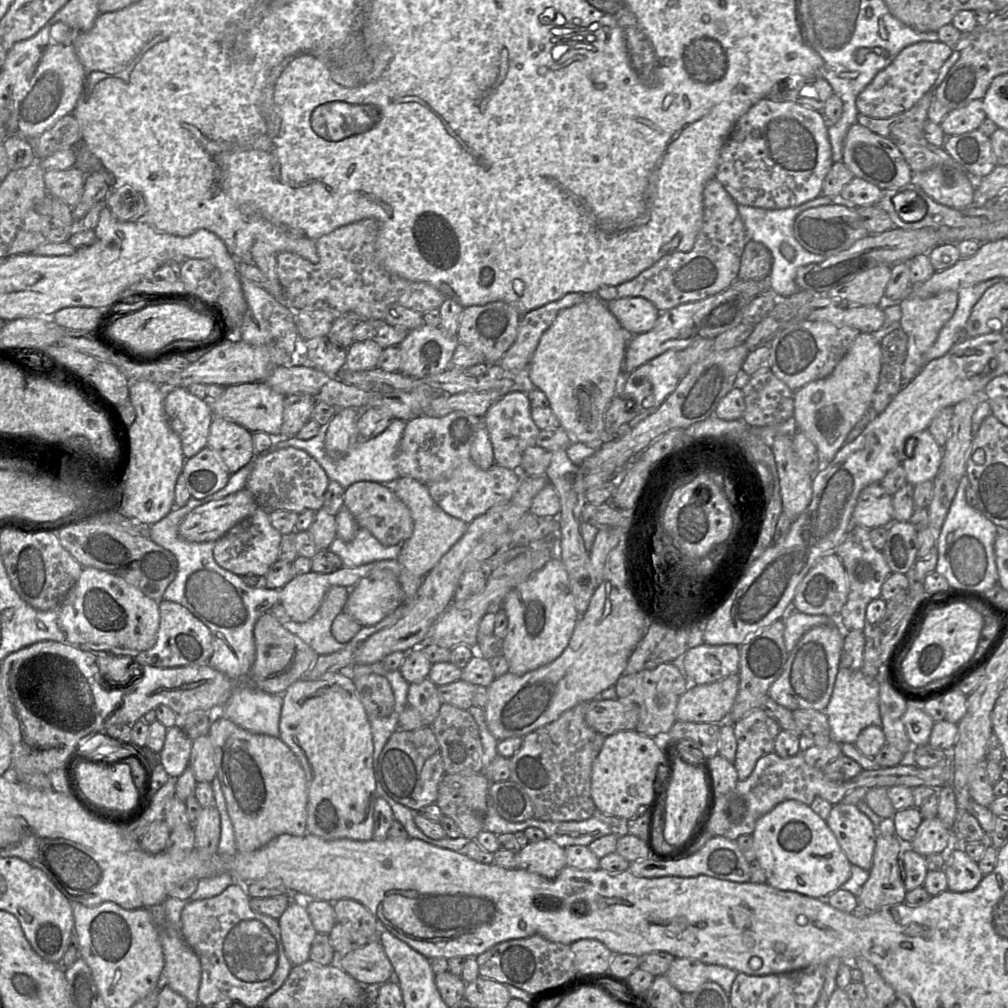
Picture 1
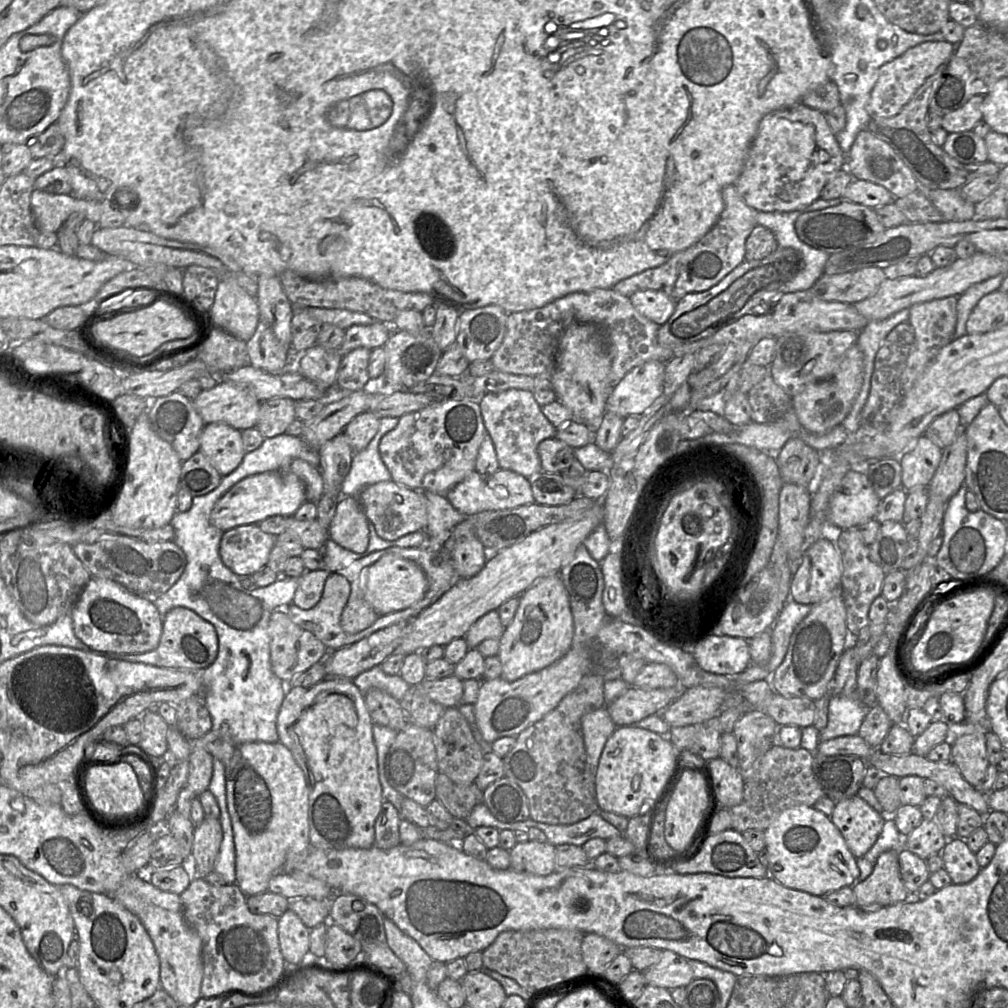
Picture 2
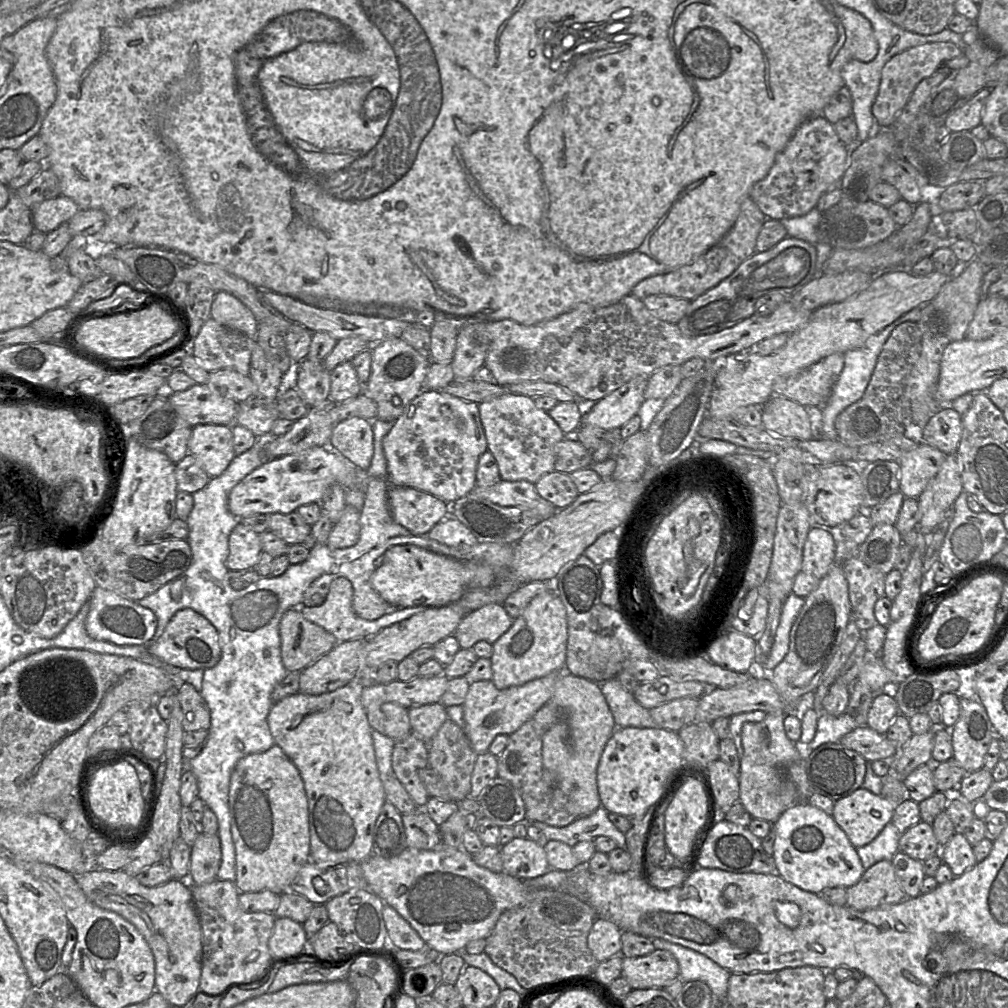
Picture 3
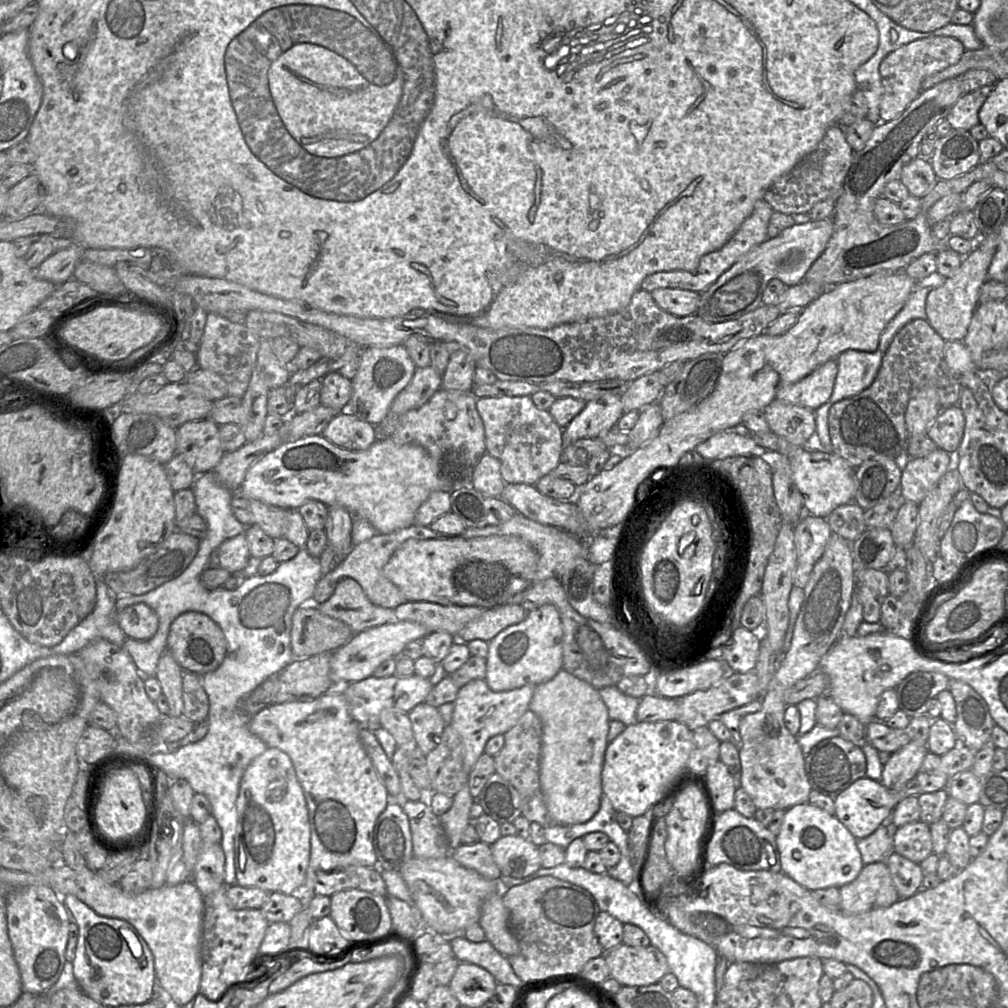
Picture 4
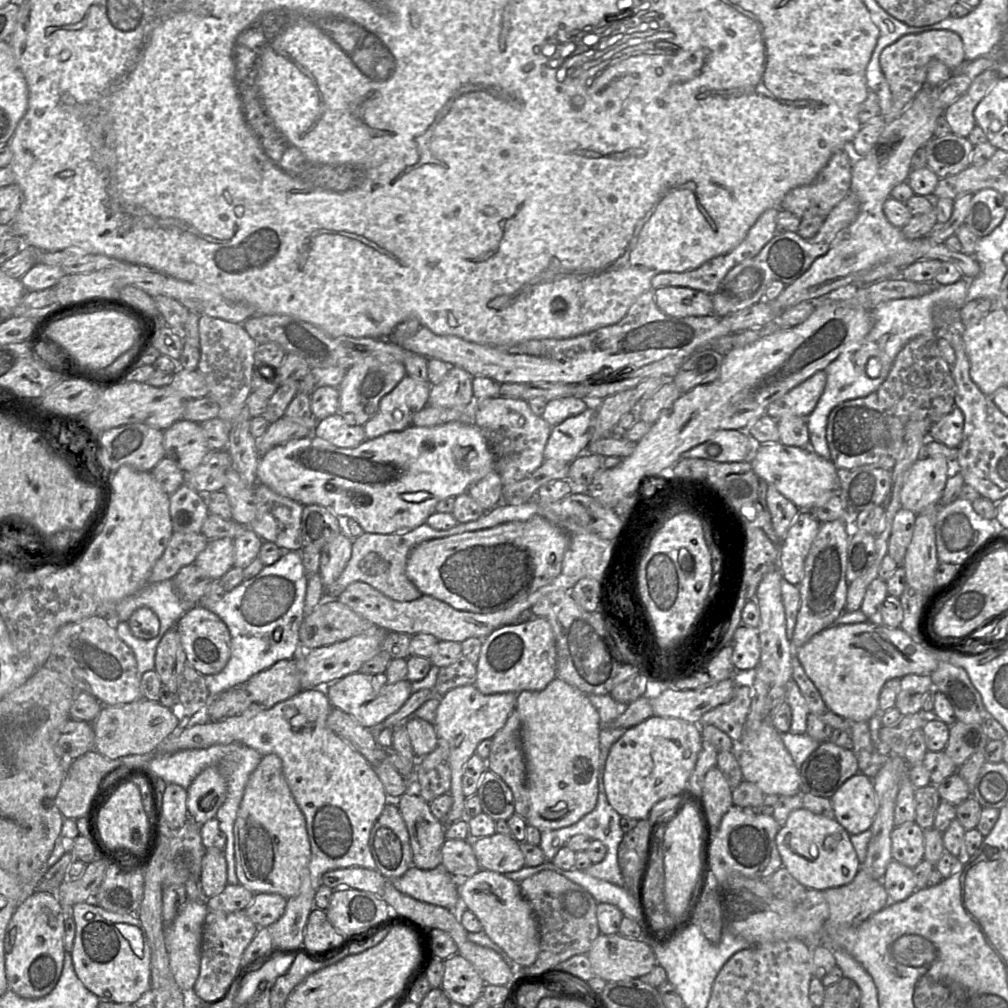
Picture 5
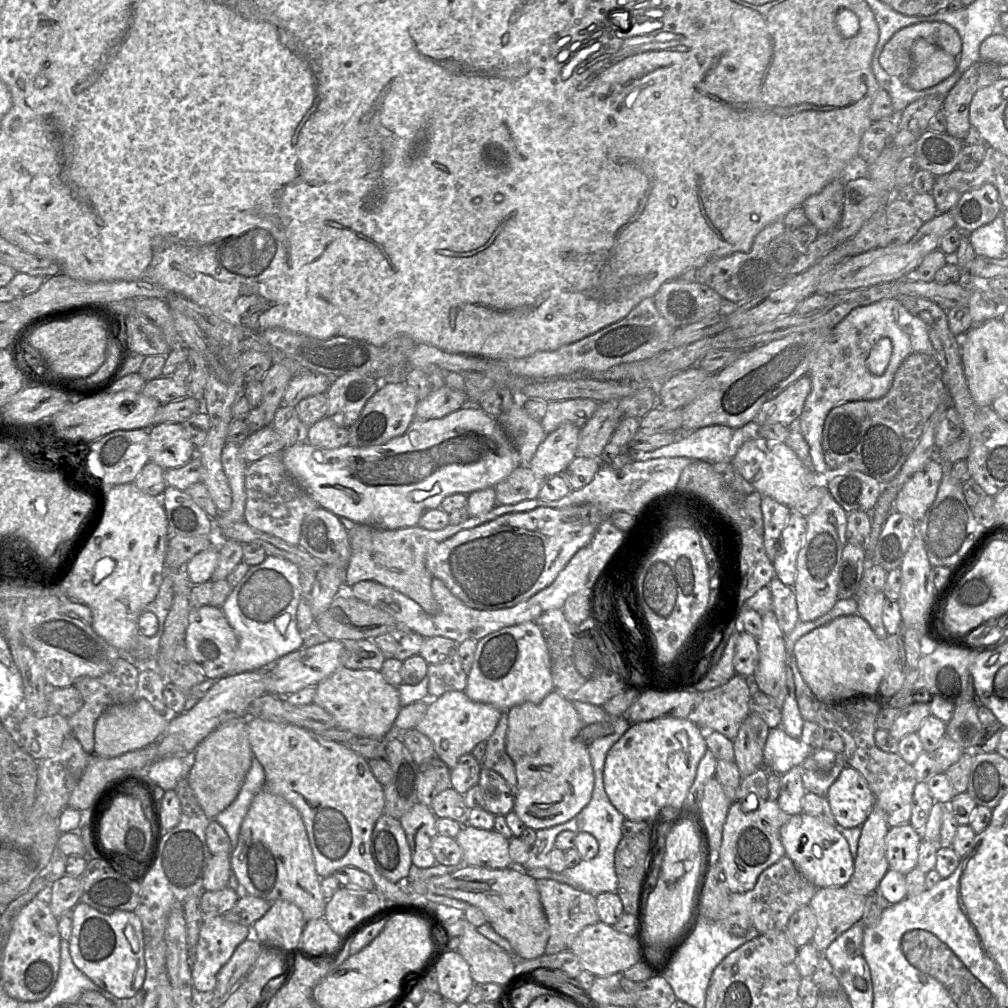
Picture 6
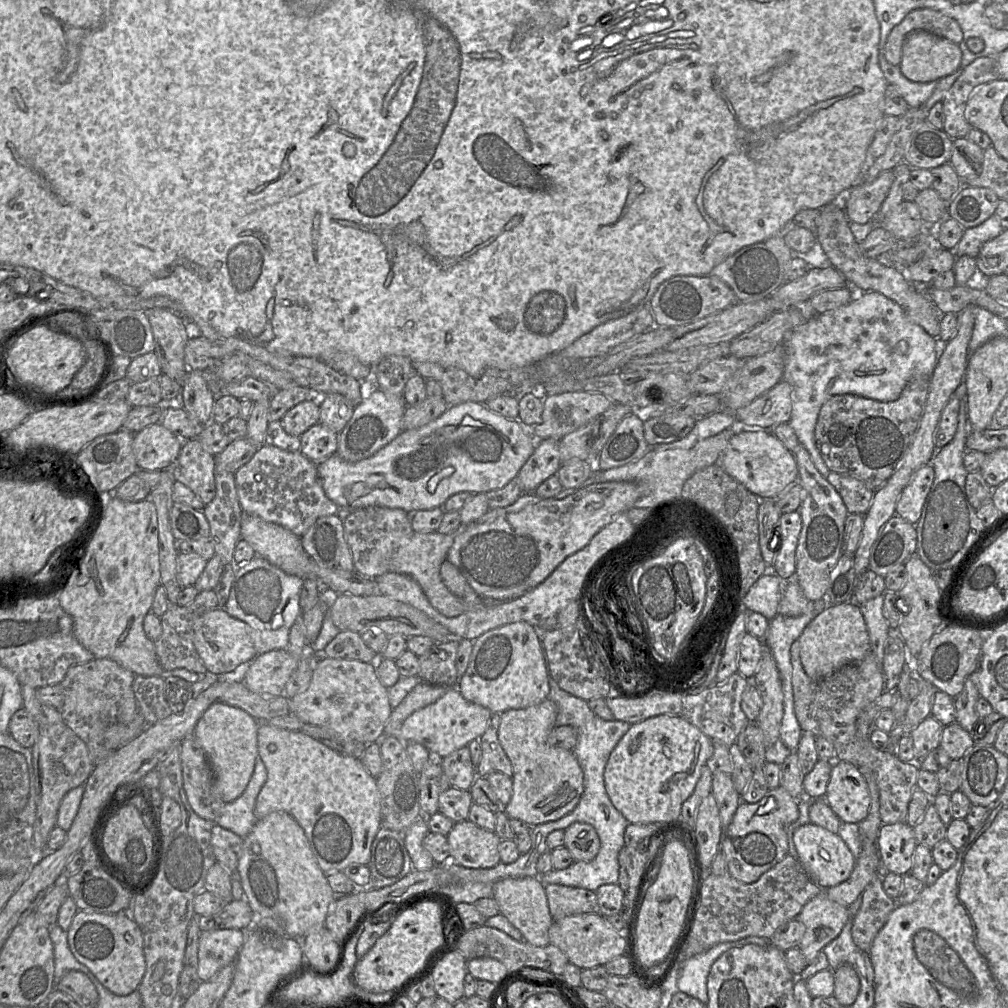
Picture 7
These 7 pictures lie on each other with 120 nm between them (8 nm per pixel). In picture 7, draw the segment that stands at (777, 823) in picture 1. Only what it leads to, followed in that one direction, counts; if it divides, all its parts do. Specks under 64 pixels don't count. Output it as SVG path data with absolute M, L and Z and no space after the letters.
M810 822L795 830L793 842L805 871L822 890L841 884L851 875L856 859L838 834Z

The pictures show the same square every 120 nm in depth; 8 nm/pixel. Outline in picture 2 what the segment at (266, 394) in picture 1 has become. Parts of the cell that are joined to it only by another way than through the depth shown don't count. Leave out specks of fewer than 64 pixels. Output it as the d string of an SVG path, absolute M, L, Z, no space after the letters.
M219 380L212 389L202 390L192 402L205 424L225 423L239 431L256 426L260 401L250 390L242 386Z

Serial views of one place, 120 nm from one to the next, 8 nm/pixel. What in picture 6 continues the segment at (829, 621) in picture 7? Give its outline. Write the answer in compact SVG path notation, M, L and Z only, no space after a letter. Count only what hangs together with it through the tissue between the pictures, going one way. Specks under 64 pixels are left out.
M859 614L839 616L802 636L794 645L799 670L816 698L836 703L856 696L879 696L880 683L889 664L898 661L886 641L877 637L869 623Z

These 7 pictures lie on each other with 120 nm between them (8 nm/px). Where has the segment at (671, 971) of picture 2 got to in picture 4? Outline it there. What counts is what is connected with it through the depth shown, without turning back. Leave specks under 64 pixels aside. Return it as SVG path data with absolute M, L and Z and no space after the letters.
M620 944L603 951L609 975L622 986L648 986L658 983L669 971L665 955L651 944L631 947Z

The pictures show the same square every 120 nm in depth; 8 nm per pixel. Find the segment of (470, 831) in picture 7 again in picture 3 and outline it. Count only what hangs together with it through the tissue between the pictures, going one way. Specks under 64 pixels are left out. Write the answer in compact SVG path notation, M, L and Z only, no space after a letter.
M514 837L500 847L504 872L520 880L546 874L550 869L544 847L529 838Z

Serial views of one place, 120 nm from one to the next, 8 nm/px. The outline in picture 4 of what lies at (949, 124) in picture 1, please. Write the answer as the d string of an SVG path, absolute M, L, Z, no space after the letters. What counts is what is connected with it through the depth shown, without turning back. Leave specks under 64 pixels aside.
M985 85L972 92L963 94L954 104L946 120L953 129L970 130L979 122L979 110L994 85Z

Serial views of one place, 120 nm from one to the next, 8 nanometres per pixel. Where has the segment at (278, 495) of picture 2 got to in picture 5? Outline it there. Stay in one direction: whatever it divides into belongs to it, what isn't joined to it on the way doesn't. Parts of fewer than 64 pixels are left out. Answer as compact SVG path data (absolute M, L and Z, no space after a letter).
M459 421L448 422L433 427L419 427L411 425L398 432L388 432L382 436L365 440L354 448L340 448L316 436L294 439L285 444L277 445L261 455L258 461L256 476L257 481L266 485L274 492L290 498L302 505L321 505L328 508L340 519L354 519L366 533L392 534L412 530L426 522L427 518L435 512L437 503L447 497L457 497L465 492L476 482L495 470L495 461L487 442L481 432L473 425Z

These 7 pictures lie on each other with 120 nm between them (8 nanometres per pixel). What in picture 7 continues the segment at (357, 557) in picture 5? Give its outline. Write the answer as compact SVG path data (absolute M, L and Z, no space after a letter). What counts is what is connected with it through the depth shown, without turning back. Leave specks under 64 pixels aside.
M462 524L449 534L442 534L437 531L414 532L412 537L398 548L389 563L389 572L406 574L416 580L431 605L442 615L449 618L463 614L467 610L467 604L447 588L442 581L440 569L442 563L447 559L447 554L455 538L464 530L465 526L468 525Z

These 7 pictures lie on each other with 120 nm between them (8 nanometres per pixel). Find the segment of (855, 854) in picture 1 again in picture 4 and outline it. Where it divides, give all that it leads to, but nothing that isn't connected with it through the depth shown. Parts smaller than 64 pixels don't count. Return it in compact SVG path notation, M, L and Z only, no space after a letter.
M863 777L835 798L835 816L856 839L866 838L888 822L895 807L907 797L909 796L905 786L900 790L889 790L881 782Z

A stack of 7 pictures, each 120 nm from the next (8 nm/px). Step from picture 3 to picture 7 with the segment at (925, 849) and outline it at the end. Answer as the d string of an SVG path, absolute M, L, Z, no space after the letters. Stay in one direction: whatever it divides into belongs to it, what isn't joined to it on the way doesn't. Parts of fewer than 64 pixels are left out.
M907 823L882 824L877 845L884 872L901 876L910 873L914 851L918 845L913 827Z

